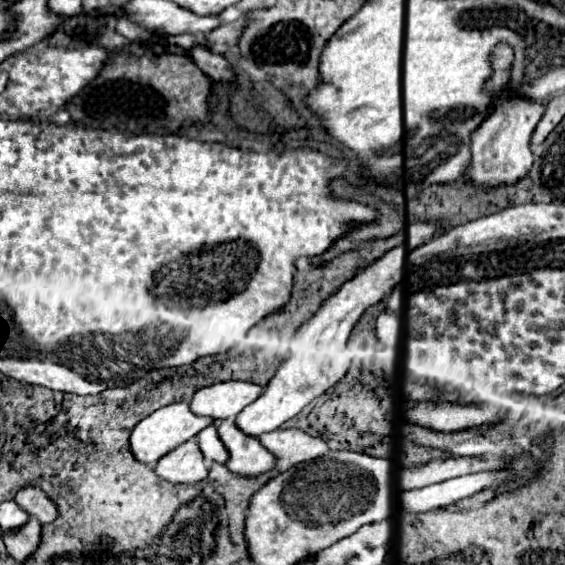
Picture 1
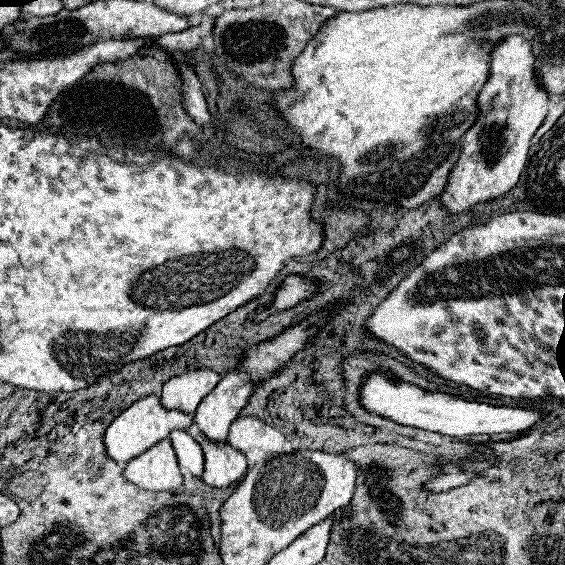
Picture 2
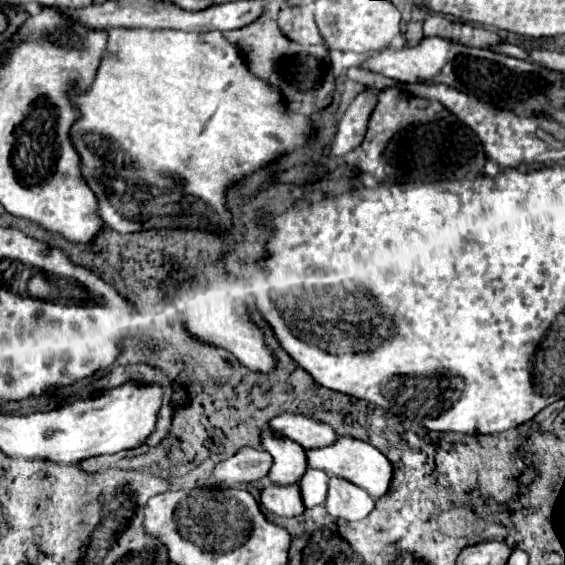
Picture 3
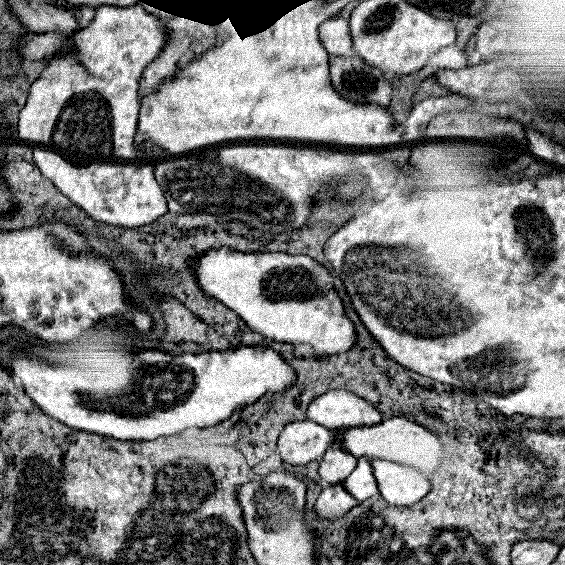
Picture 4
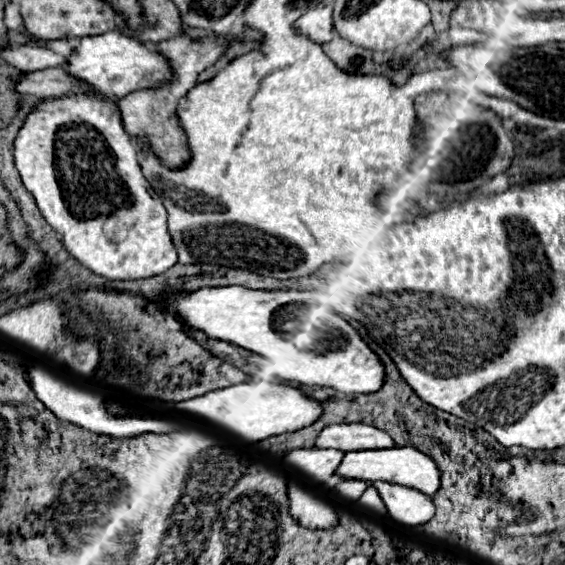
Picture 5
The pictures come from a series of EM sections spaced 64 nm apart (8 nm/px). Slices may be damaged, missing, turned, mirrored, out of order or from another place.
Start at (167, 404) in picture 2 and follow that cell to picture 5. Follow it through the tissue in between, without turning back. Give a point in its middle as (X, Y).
(350, 437)

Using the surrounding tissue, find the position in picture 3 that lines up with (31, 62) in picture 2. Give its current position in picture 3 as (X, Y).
(504, 103)

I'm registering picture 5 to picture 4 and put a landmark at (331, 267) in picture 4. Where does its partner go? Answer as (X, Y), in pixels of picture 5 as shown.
(337, 314)

